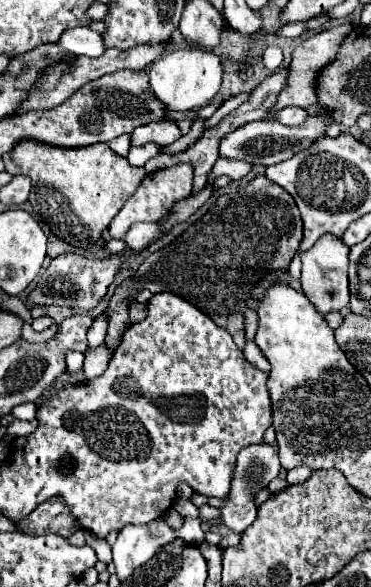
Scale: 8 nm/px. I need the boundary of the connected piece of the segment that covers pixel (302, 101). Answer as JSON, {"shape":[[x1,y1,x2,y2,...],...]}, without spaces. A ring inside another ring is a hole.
{"shape":[[350,23,340,25,340,27,334,27,334,29,328,29,328,31,320,31,318,35,312,35,312,37,304,39,304,41,294,49,294,53,292,53,292,63,290,63,288,87,286,87,286,91,280,93,278,103,276,103,276,107,272,109,272,113,270,113,272,117,276,115,278,109,282,109,282,107,286,107,286,105,296,105,296,107,306,109,306,107,318,103,316,91,314,91,314,77,316,77,316,73,318,73,324,65,328,65,328,61,332,61,332,57,334,57,336,51,338,51,338,45,344,41,344,37,346,37,350,31,352,31,352,25,350,25]]}

